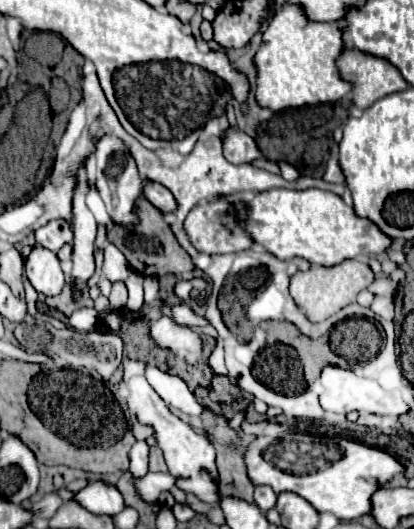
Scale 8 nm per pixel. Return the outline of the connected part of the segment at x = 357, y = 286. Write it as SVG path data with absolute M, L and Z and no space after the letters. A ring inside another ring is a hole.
M345 260L345 262L341 262L339 266L333 266L333 268L313 264L305 272L301 272L301 270L295 272L291 276L289 292L295 298L297 306L305 310L305 314L311 322L323 322L323 320L327 320L329 317L340 313L340 311L343 311L342 321L351 317L364 317L380 323L383 316L391 321L391 326L390 324L384 326L385 332L388 332L387 330L393 330L393 326L395 329L394 301L393 299L390 301L380 300L379 297L369 292L368 288L371 282L373 282L373 272L371 272L367 262Z

